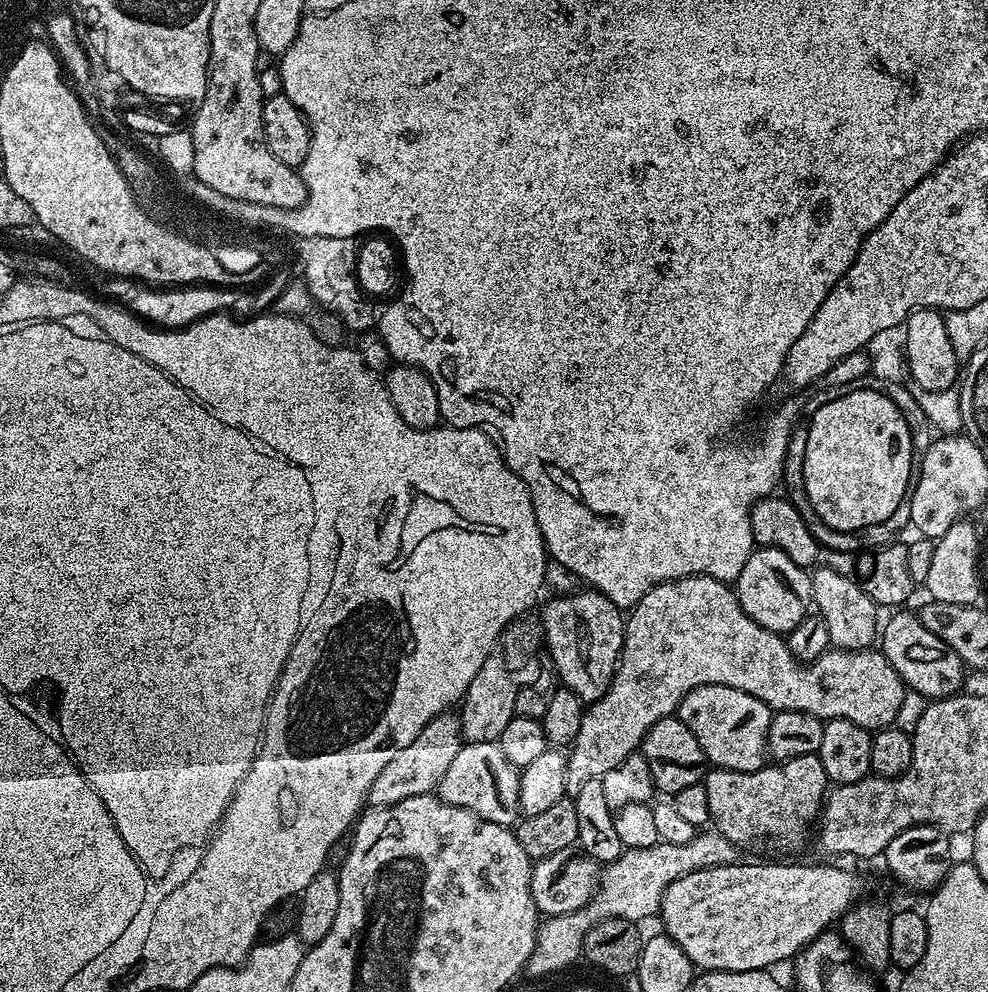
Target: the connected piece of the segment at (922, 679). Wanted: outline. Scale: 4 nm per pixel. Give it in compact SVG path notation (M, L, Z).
M896 610L891 613L888 621L882 624L882 651L884 657L898 670L905 685L911 691L922 694L929 701L943 700L946 696L959 693L960 683L964 680L966 665L942 642L942 638L934 638L926 626L922 626L919 615L915 611Z

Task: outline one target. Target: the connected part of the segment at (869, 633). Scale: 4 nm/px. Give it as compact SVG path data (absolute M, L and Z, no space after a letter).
M820 566L811 573L812 598L815 611L826 622L829 641L847 652L858 652L861 648L872 648L878 640L878 606L861 590L851 575L843 576L836 568Z

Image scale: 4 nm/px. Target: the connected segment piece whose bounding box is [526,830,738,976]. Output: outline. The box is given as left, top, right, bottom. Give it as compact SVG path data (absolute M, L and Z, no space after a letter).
M715 830L701 831L685 844L661 842L646 850L625 848L613 864L603 869L602 883L590 903L565 916L549 916L537 927L536 945L526 965L527 975L548 976L551 972L560 972L563 968L570 967L576 959L579 961L586 934L598 922L610 918L641 922L647 916L655 917L659 913L660 900L664 897L665 890L678 882L678 878L703 868L737 863L736 852L738 853L737 845Z

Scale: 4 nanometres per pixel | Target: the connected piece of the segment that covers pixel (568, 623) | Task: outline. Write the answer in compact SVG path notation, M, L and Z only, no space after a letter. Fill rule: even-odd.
M577 590L568 595L553 595L550 600L552 601L544 608L543 647L548 647L548 656L560 675L559 683L578 694L578 698L584 701L585 705L590 705L600 700L602 694L606 694L606 690L612 685L612 675L620 663L620 651L624 645L625 613L616 608L610 598L595 590Z

